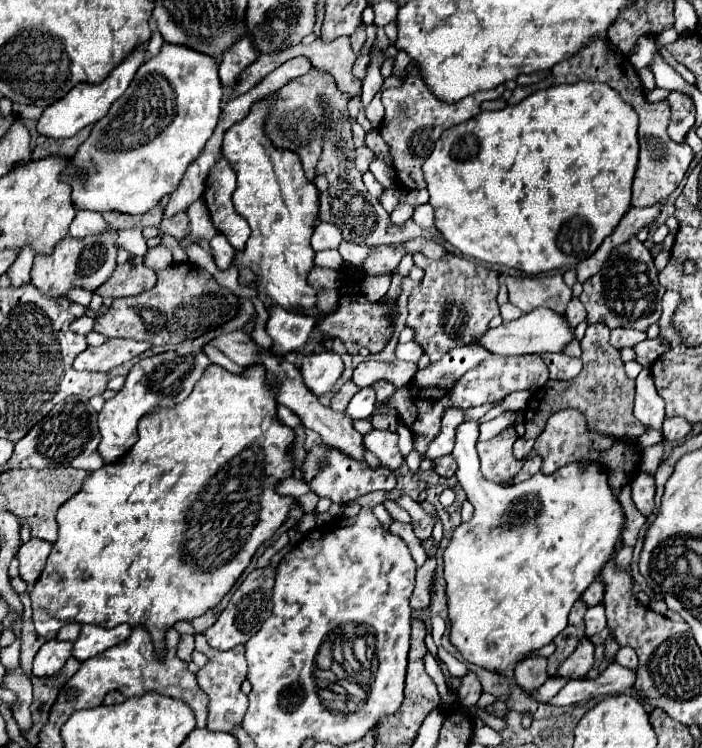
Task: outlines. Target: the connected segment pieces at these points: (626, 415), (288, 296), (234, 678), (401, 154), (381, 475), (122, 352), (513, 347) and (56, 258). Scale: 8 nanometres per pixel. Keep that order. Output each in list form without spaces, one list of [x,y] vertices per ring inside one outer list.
[[[596,322],[594,326],[586,328],[586,336],[580,340],[582,346],[582,362],[584,368],[580,374],[572,380],[560,382],[560,380],[548,380],[548,384],[542,390],[536,390],[530,396],[528,408],[526,408],[526,432],[522,438],[536,440],[538,434],[542,434],[546,420],[564,408],[576,408],[584,414],[586,424],[590,430],[600,432],[602,436],[642,436],[646,428],[634,418],[634,380],[630,380],[624,374],[624,364],[620,360],[620,352],[610,346],[610,328],[604,322]]]
[[[278,92],[256,100],[250,112],[240,122],[232,124],[224,134],[222,152],[236,172],[236,190],[232,194],[234,210],[248,220],[252,228],[250,242],[244,250],[234,252],[232,266],[240,272],[244,268],[254,274],[254,288],[262,302],[280,304],[288,312],[304,314],[316,306],[316,292],[306,282],[306,276],[314,268],[314,250],[310,238],[318,224],[318,188],[304,176],[298,154],[290,150],[278,150],[264,134],[266,110],[274,104]]]
[[[200,632],[194,634],[194,640],[196,640],[196,648],[208,656],[206,666],[202,666],[202,668],[196,672],[196,678],[198,678],[200,688],[202,688],[202,690],[208,694],[208,698],[210,698],[210,704],[208,704],[208,728],[210,728],[210,730],[230,732],[234,726],[240,726],[240,724],[242,724],[242,718],[244,718],[246,706],[248,706],[248,698],[246,698],[246,694],[240,690],[240,686],[242,686],[242,682],[246,680],[246,674],[248,674],[246,658],[244,658],[244,654],[242,654],[244,646],[234,646],[232,650],[220,652],[220,650],[214,650],[212,646],[208,646],[206,638],[204,638]]]
[[[408,76],[400,88],[384,88],[382,90],[382,104],[386,108],[380,134],[384,142],[390,146],[392,158],[394,158],[394,170],[396,170],[396,182],[402,188],[424,188],[424,176],[422,176],[422,162],[432,152],[436,140],[442,136],[442,132],[450,126],[456,126],[460,122],[466,122],[474,118],[480,112],[480,104],[484,100],[496,100],[504,92],[504,86],[498,86],[494,90],[476,92],[472,96],[462,98],[460,102],[448,104],[440,98],[434,98],[432,90],[422,82],[418,76]]]
[[[324,444],[314,446],[308,452],[308,458],[306,458],[302,470],[304,470],[304,478],[306,478],[308,486],[318,496],[330,498],[332,502],[338,502],[338,504],[346,504],[346,502],[352,502],[372,490],[392,490],[394,488],[396,476],[388,468],[380,466],[378,470],[372,470],[366,462],[358,462],[358,460],[348,458],[346,454],[338,454],[338,452],[340,450],[328,448]]]
[[[114,338],[104,342],[102,346],[88,346],[84,354],[78,354],[74,360],[74,370],[88,370],[88,372],[108,372],[110,368],[142,354],[148,350],[148,342],[136,342],[136,340],[124,340]]]
[[[534,310],[530,314],[522,314],[518,320],[504,322],[498,328],[490,328],[480,338],[480,344],[500,356],[544,354],[544,352],[562,352],[574,338],[576,338],[574,328],[570,326],[564,314],[554,314],[554,310]]]
[[[108,226],[108,230],[104,230],[102,234],[86,236],[82,240],[70,236],[62,238],[62,242],[58,242],[58,246],[54,248],[54,254],[46,254],[46,258],[36,256],[32,266],[32,284],[38,286],[44,294],[50,292],[50,296],[62,296],[74,286],[82,286],[86,290],[102,286],[102,282],[106,282],[106,278],[110,278],[110,274],[116,270],[118,238],[114,238],[114,234],[118,234],[118,230]]]

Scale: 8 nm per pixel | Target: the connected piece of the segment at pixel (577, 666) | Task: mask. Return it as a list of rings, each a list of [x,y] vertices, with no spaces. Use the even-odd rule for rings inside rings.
[[[582,638],[578,644],[578,650],[566,658],[566,662],[558,668],[558,676],[568,676],[568,678],[584,678],[586,672],[594,666],[594,644],[590,638]]]

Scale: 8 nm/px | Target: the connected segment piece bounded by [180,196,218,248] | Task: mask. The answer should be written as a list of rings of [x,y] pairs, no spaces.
[[[202,196],[188,206],[186,214],[188,214],[188,230],[190,232],[180,240],[180,248],[188,248],[188,246],[196,244],[198,240],[210,242],[218,234],[218,230],[214,228],[214,224],[208,218],[210,214],[206,210],[206,204],[204,204]]]

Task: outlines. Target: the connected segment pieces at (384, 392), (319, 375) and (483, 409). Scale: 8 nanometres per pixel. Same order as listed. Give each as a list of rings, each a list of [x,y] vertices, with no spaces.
[[[378,380],[372,384],[372,390],[376,392],[376,406],[386,406],[386,402],[392,398],[396,386],[388,380]]]
[[[330,350],[320,354],[310,354],[304,358],[300,372],[310,392],[316,396],[324,396],[334,388],[336,380],[342,374],[342,360],[336,352]]]
[[[496,402],[496,404],[482,404],[482,406],[478,406],[478,408],[458,408],[458,406],[452,406],[452,408],[462,410],[462,414],[466,414],[464,420],[480,420],[488,410],[492,410],[492,408],[498,406],[498,404],[502,404],[502,402]]]

